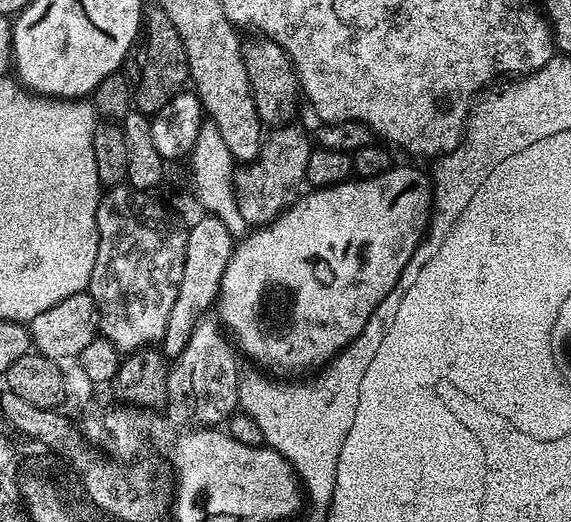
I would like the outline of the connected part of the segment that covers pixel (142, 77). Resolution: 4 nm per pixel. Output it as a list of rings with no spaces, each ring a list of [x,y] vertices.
[[[155,2],[149,3],[143,9],[140,18],[140,33],[136,36],[136,43],[130,53],[130,65],[133,72],[130,72],[130,83],[132,85],[132,103],[135,111],[145,114],[155,114],[170,102],[189,83],[188,63],[186,62],[186,50],[182,46],[182,38],[178,38],[178,30],[174,30],[174,22]]]

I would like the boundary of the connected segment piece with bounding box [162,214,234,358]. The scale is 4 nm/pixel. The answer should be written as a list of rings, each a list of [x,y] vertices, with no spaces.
[[[200,214],[200,217],[190,224],[186,238],[186,262],[182,262],[182,280],[178,285],[178,296],[170,309],[162,339],[162,351],[165,357],[175,358],[178,354],[182,354],[194,326],[213,311],[220,295],[222,274],[226,274],[226,266],[232,257],[233,247],[234,239],[225,223],[216,216]]]

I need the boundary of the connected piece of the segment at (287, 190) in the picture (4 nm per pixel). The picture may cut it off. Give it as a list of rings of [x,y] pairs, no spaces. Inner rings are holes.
[[[295,126],[277,127],[275,131],[267,137],[264,147],[261,149],[260,157],[252,161],[251,164],[241,167],[235,173],[235,189],[238,206],[241,208],[242,215],[249,226],[267,226],[272,221],[277,220],[290,205],[296,203],[302,195],[300,186],[305,183],[307,178],[307,160],[313,152],[313,145],[308,145],[310,136]]]

